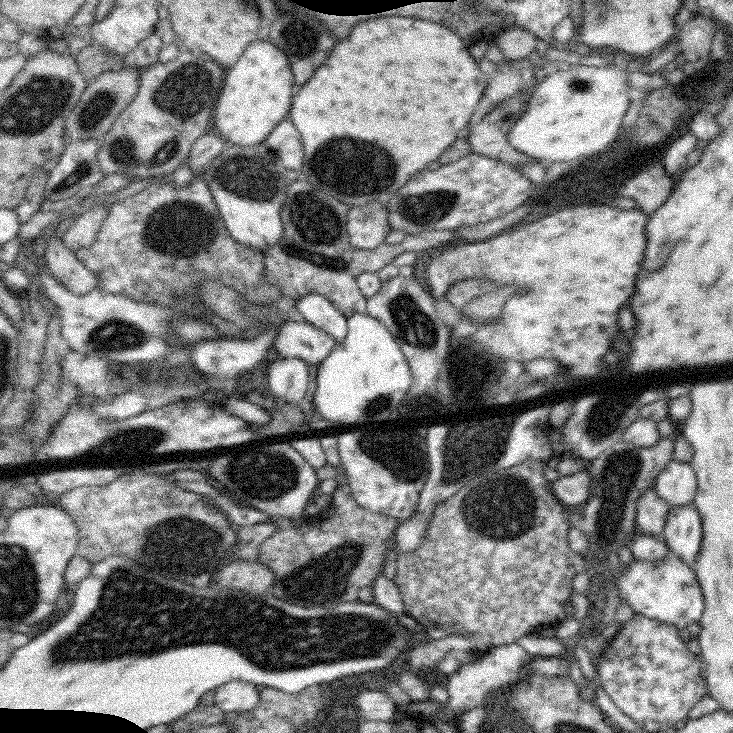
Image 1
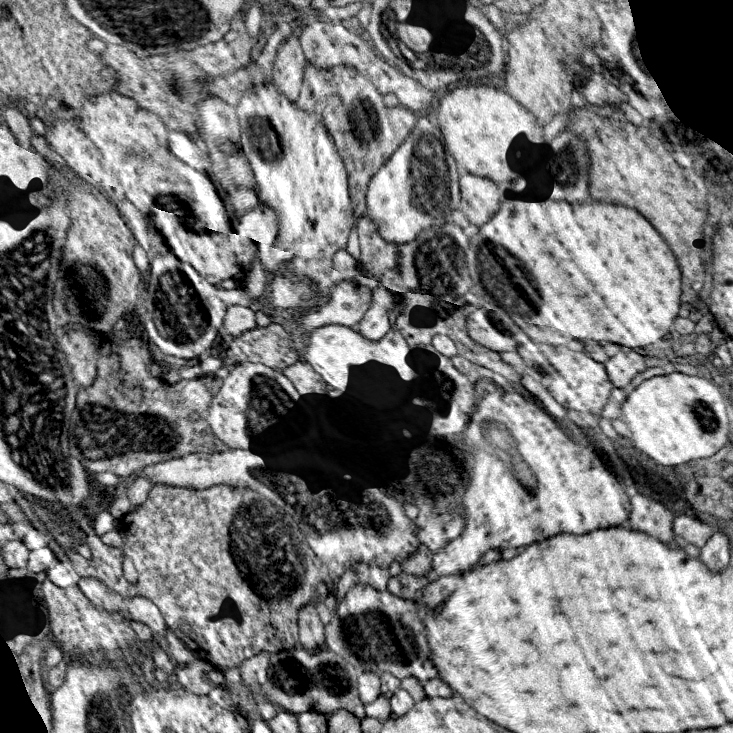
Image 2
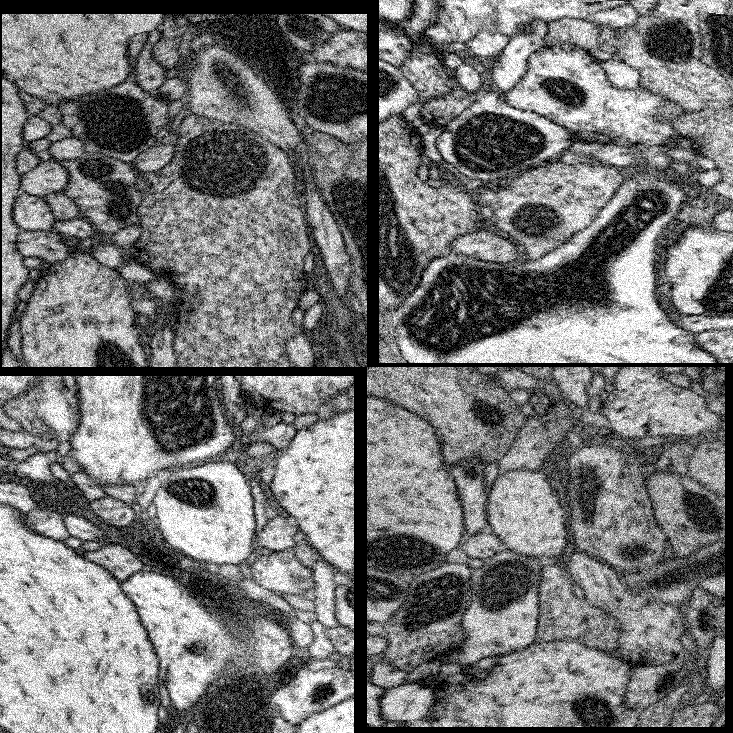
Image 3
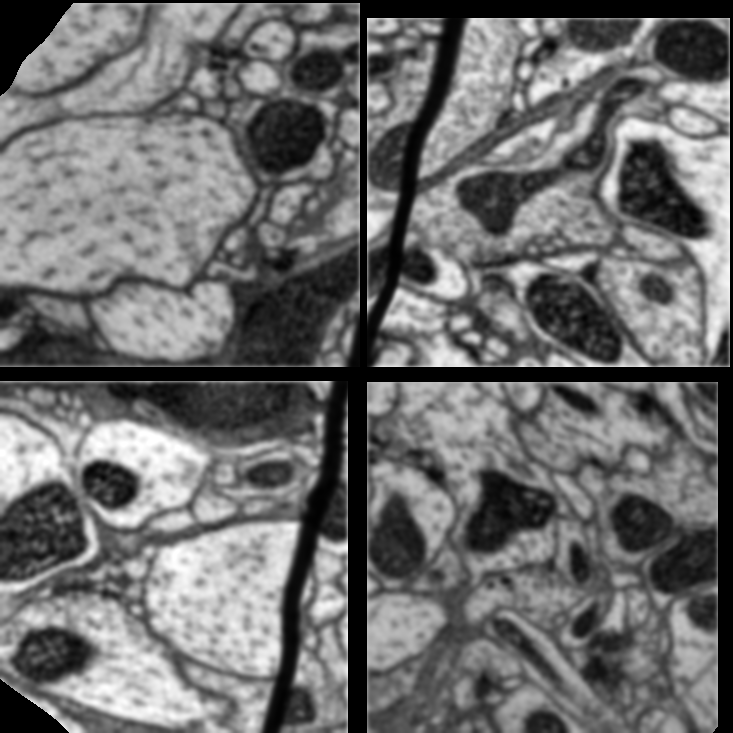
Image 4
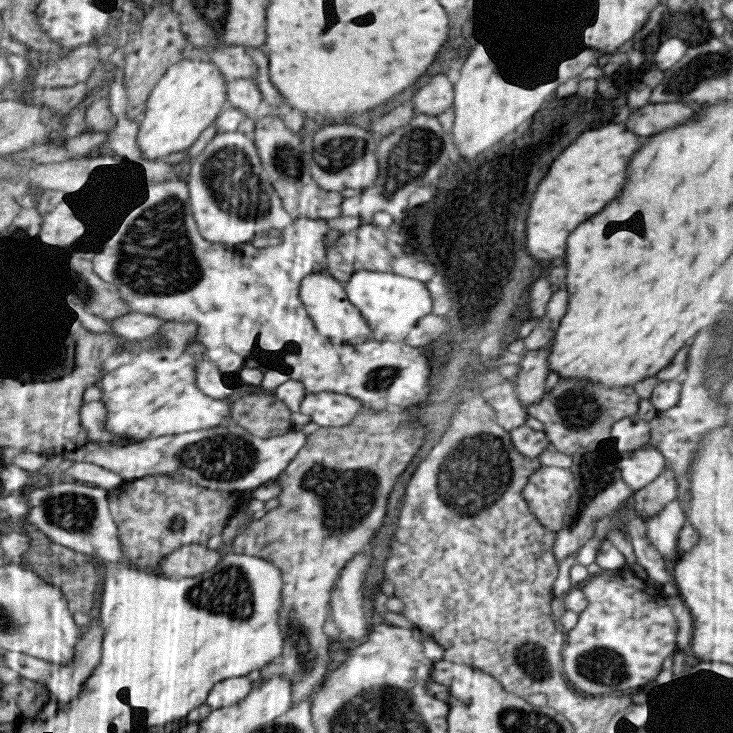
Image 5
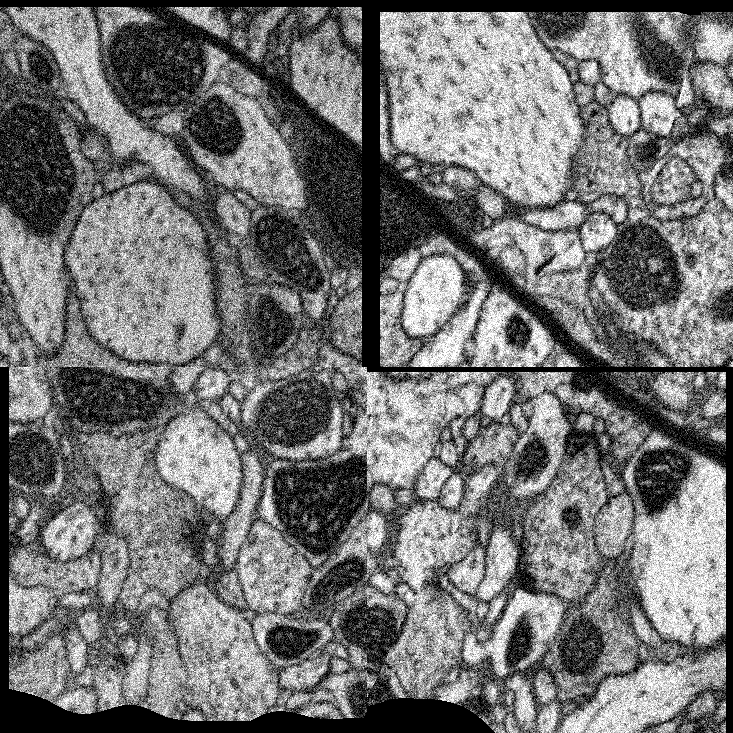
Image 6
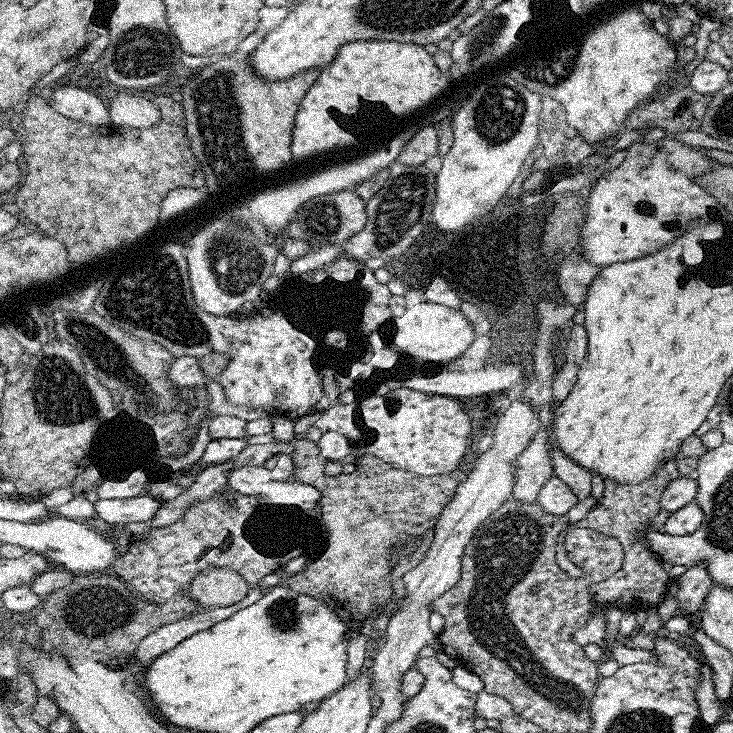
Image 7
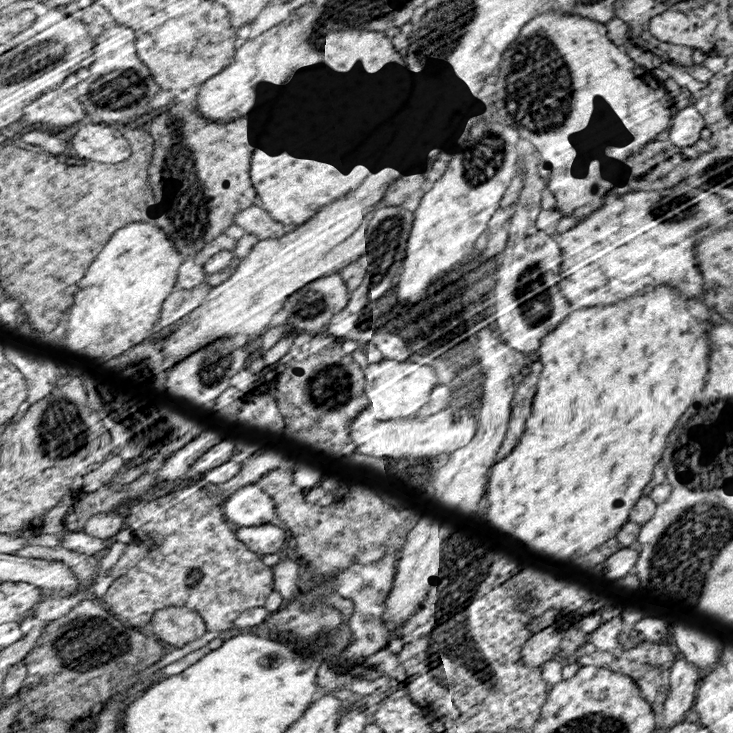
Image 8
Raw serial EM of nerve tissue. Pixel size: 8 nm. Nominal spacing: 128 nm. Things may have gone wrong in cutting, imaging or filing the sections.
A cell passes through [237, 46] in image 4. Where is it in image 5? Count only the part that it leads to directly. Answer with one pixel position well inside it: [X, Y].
[648, 502]

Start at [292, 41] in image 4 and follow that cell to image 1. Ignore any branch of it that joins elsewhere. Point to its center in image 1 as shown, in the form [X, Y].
[677, 483]

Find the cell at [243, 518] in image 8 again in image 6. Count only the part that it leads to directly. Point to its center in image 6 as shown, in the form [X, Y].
[431, 544]

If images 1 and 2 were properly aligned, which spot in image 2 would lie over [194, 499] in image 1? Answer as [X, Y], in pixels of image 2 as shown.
[128, 272]

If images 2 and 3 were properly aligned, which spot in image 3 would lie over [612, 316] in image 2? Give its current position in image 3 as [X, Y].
[318, 499]

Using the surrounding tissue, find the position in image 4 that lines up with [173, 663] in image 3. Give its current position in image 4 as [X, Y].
[197, 302]

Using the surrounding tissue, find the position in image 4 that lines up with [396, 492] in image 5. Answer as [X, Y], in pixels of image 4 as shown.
[446, 175]

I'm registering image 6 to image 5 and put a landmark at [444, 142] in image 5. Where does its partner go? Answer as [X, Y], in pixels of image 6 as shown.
[274, 211]

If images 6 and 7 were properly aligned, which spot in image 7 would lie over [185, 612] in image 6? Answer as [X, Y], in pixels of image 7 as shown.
[46, 256]

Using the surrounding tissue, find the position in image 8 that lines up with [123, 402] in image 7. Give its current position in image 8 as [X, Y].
[117, 433]

